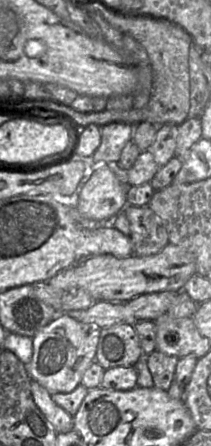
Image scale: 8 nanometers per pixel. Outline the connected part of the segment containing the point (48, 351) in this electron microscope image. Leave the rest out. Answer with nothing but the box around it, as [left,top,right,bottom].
[27,313,101,395]

